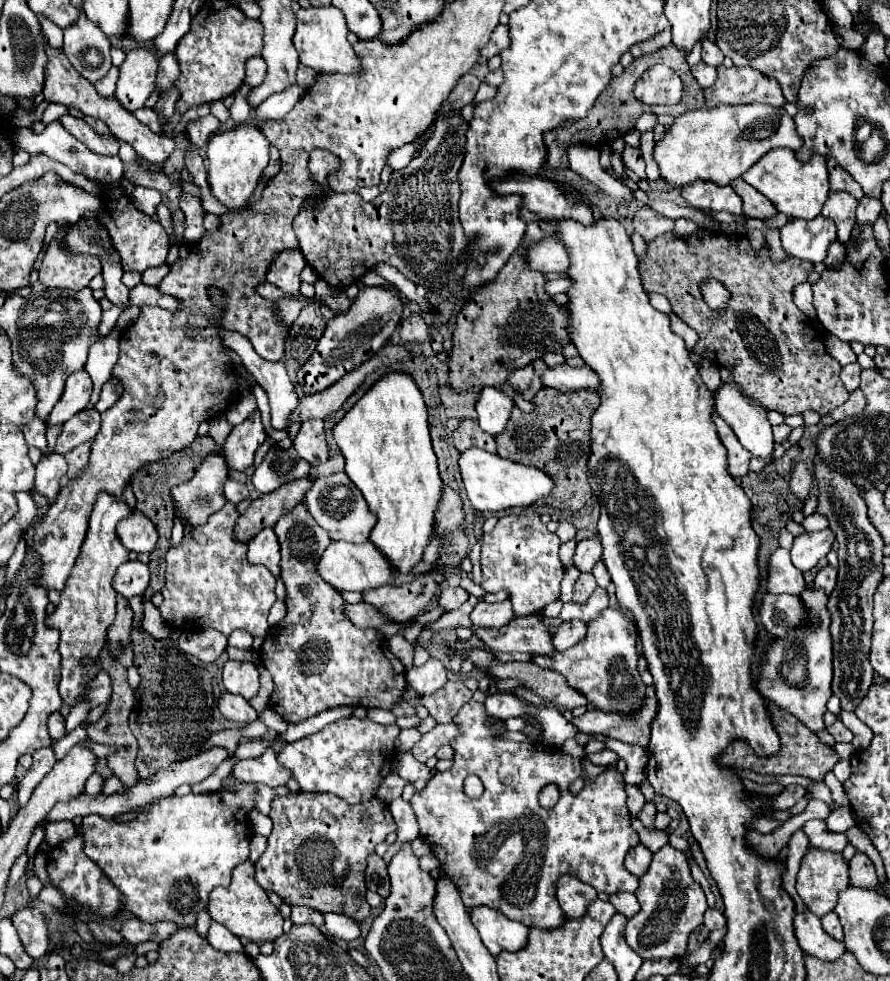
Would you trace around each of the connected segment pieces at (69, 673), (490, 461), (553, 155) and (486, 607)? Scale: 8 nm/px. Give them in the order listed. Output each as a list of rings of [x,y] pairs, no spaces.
[[[101,492],[97,496],[97,502],[93,506],[93,514],[89,518],[89,530],[83,540],[81,552],[77,556],[77,562],[67,578],[67,584],[61,592],[61,602],[57,604],[55,612],[47,618],[49,626],[59,628],[61,642],[61,682],[59,692],[65,704],[75,706],[85,692],[85,684],[95,678],[95,674],[101,672],[99,652],[105,646],[105,634],[107,626],[115,620],[115,590],[111,588],[111,580],[121,564],[129,560],[129,550],[121,544],[117,536],[117,524],[123,518],[129,518],[135,512],[123,498],[115,498],[107,492]]]
[[[471,448],[465,450],[459,458],[459,468],[463,476],[463,484],[467,488],[471,506],[477,512],[503,512],[503,510],[513,510],[513,508],[531,508],[539,500],[545,500],[551,496],[555,482],[553,478],[535,468],[535,466],[525,466],[513,460],[505,460],[499,454],[487,454],[485,450]]]
[[[667,46],[667,50],[657,50],[655,54],[649,54],[649,56],[643,56],[643,58],[637,58],[629,68],[625,68],[625,72],[617,78],[613,78],[609,84],[607,84],[607,90],[603,90],[603,94],[599,96],[599,102],[595,102],[595,106],[587,112],[587,118],[581,118],[579,122],[571,122],[567,126],[559,126],[559,130],[553,130],[551,132],[551,140],[547,140],[547,150],[549,150],[549,166],[553,166],[555,170],[567,170],[569,164],[567,160],[563,160],[563,154],[567,152],[567,148],[571,144],[605,144],[609,142],[609,136],[607,134],[619,134],[619,136],[625,136],[629,130],[635,128],[635,122],[637,118],[649,110],[647,104],[639,102],[635,96],[633,96],[633,88],[635,88],[635,82],[641,78],[641,74],[651,68],[653,64],[667,64],[669,68],[673,68],[677,74],[681,74],[681,80],[685,84],[685,94],[679,102],[679,114],[687,112],[687,110],[697,110],[697,108],[703,108],[705,106],[705,96],[703,96],[703,88],[695,82],[687,62],[685,62],[685,54],[679,54],[679,50],[675,50],[675,46]]]
[[[479,602],[473,612],[471,612],[471,622],[477,628],[501,628],[507,622],[511,622],[515,618],[513,610],[511,610],[511,602],[497,602],[497,604],[487,604],[487,602]]]

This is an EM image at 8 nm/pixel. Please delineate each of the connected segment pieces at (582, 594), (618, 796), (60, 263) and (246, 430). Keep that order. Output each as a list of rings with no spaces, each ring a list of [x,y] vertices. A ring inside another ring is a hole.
[[[581,572],[581,574],[579,574],[579,580],[577,580],[577,584],[575,584],[573,600],[575,600],[575,602],[585,602],[595,588],[597,588],[595,576],[593,576],[591,572]]]
[[[467,702],[459,714],[453,718],[455,724],[459,724],[459,728],[463,730],[463,734],[459,736],[459,742],[453,742],[453,750],[455,750],[455,756],[453,756],[453,766],[451,770],[447,772],[437,772],[423,790],[417,790],[411,798],[411,806],[413,806],[413,812],[417,816],[417,822],[419,822],[419,828],[421,828],[421,838],[429,842],[431,846],[431,852],[439,858],[439,874],[441,878],[447,878],[455,884],[455,888],[459,890],[461,894],[461,900],[467,908],[473,908],[473,906],[489,906],[501,914],[505,914],[509,920],[515,920],[515,922],[521,922],[529,928],[541,928],[541,930],[555,930],[555,928],[561,928],[563,926],[563,910],[555,898],[555,892],[557,892],[557,880],[563,876],[563,874],[573,874],[575,878],[579,878],[581,882],[585,884],[591,884],[597,892],[605,892],[605,894],[613,894],[613,892],[635,892],[637,890],[637,878],[633,874],[629,874],[623,866],[623,860],[625,860],[625,854],[639,844],[639,834],[629,826],[629,810],[625,806],[625,782],[623,782],[623,776],[619,772],[603,772],[599,774],[597,780],[603,780],[601,784],[599,782],[591,782],[591,784],[585,784],[581,788],[581,792],[577,794],[571,794],[569,786],[573,780],[577,780],[579,776],[583,776],[581,772],[581,764],[579,764],[579,758],[573,758],[569,754],[565,754],[561,748],[553,748],[553,746],[547,746],[543,742],[509,742],[509,740],[497,740],[495,734],[485,726],[485,720],[487,720],[487,714],[485,714],[485,708],[483,704],[479,702]],[[467,774],[477,774],[481,780],[483,780],[483,786],[485,786],[485,792],[479,800],[471,800],[465,796],[463,792],[463,780],[467,778]],[[537,780],[557,780],[559,788],[561,788],[561,798],[559,802],[555,804],[555,808],[551,810],[545,810],[539,806],[537,802]]]
[[[57,234],[41,262],[39,280],[51,288],[81,290],[89,286],[91,278],[101,272],[101,262],[91,256],[71,256],[59,246],[61,234]]]
[[[253,410],[245,422],[233,426],[223,452],[229,468],[247,470],[253,464],[253,456],[257,448],[265,440],[265,428],[261,424],[261,412]]]

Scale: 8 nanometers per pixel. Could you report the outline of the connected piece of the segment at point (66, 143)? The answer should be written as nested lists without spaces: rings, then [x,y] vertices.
[[[53,120],[51,124],[47,124],[41,134],[33,134],[29,128],[17,128],[15,130],[15,146],[23,148],[25,152],[29,152],[33,156],[37,152],[43,152],[49,158],[53,158],[53,160],[69,166],[73,172],[83,172],[83,168],[91,168],[91,170],[103,170],[107,176],[113,176],[113,178],[119,178],[119,180],[125,178],[125,162],[119,156],[101,156],[101,154],[91,152],[83,142],[79,142],[77,138],[73,138],[63,128],[63,124],[59,120]]]

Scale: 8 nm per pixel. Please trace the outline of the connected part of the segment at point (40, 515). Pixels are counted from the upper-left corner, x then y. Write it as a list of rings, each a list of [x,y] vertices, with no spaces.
[[[33,492],[31,496],[33,496],[35,504],[37,504],[37,516],[35,516],[35,520],[33,520],[33,526],[37,526],[37,524],[41,524],[41,522],[43,522],[43,518],[45,518],[47,510],[51,508],[51,504],[49,504],[49,502],[47,502],[47,498],[45,498],[45,496],[41,496],[39,492]]]

